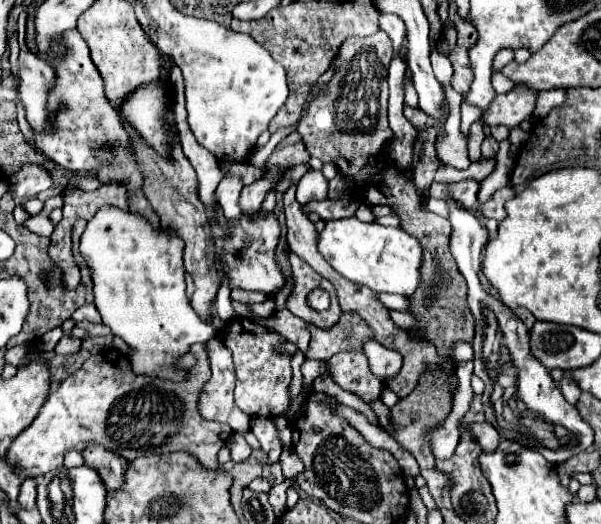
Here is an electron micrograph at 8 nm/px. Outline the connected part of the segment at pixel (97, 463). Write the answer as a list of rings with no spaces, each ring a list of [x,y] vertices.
[[[89,444],[87,450],[83,450],[81,454],[85,464],[101,476],[107,491],[113,491],[123,484],[123,470],[127,470],[127,461],[124,458],[119,458],[99,444]]]

